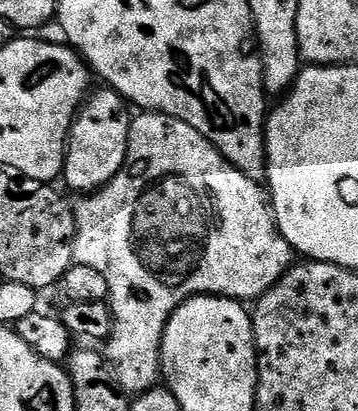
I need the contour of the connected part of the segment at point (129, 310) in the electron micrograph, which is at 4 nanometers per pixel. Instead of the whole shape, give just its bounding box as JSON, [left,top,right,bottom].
[73,111,287,394]

